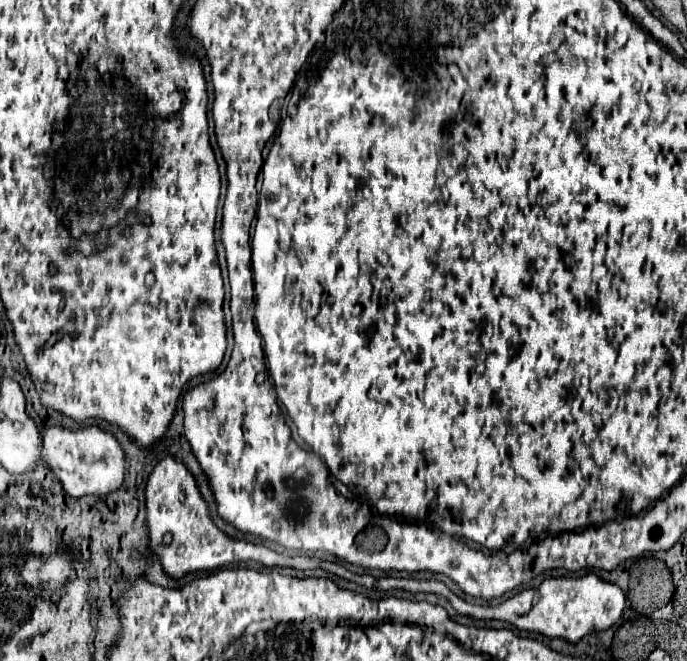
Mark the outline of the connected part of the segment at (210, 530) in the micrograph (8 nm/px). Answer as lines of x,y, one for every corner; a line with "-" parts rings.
173,455
165,457
155,465
147,479
145,487
147,495
147,527
149,527
149,541
153,551
159,555
163,569
179,579
183,573
193,571
213,571
219,567
233,565
235,561
257,561
265,567
297,567
303,569
303,557
285,557
267,547
253,545
247,541
231,539
223,531
215,527
209,517
209,507
205,497
201,495
195,477
187,469
187,465

